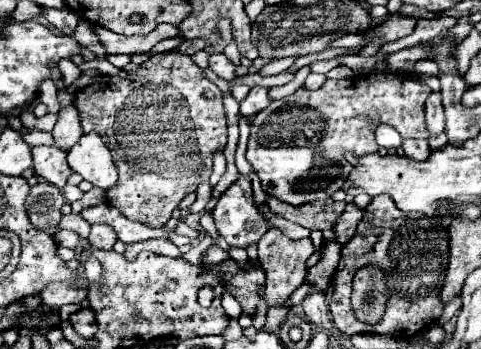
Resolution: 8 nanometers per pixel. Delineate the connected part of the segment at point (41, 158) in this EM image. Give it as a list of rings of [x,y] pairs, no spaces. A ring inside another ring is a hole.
[[[35,146],[33,148],[33,170],[47,182],[63,188],[71,168],[67,164],[67,152],[57,146]]]

